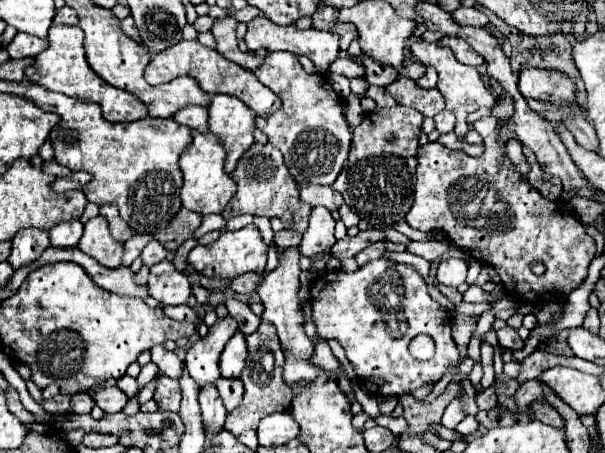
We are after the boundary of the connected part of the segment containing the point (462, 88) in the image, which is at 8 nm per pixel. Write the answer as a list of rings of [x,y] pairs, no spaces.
[[[419,40],[419,42],[413,42],[413,44],[411,44],[411,52],[413,52],[413,56],[415,56],[421,64],[433,66],[433,68],[439,72],[437,88],[441,90],[441,94],[443,94],[443,98],[445,98],[445,102],[447,102],[447,110],[451,110],[451,112],[457,116],[455,132],[457,132],[459,138],[463,138],[463,136],[467,134],[467,130],[469,130],[467,116],[469,116],[471,112],[475,112],[477,108],[481,108],[481,106],[493,108],[495,102],[497,102],[497,96],[491,94],[491,92],[485,88],[485,84],[483,84],[479,72],[477,72],[473,66],[461,64],[461,62],[455,58],[455,54],[453,54],[447,46],[441,46],[441,44],[437,44],[437,42]]]

